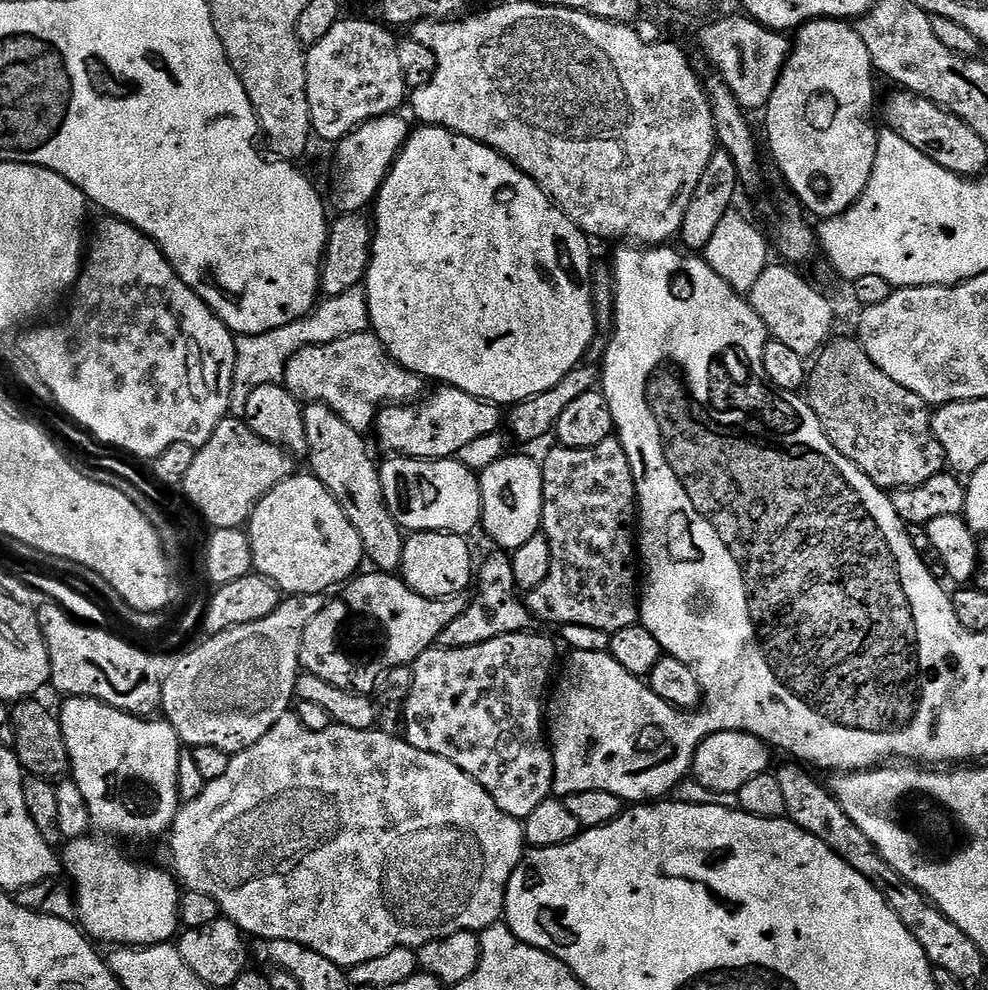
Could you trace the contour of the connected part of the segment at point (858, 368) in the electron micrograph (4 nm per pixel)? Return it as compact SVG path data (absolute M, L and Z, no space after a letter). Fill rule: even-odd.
M831 339L813 361L806 399L839 452L885 490L913 488L945 471L942 442L934 438L933 409L874 365L859 339Z

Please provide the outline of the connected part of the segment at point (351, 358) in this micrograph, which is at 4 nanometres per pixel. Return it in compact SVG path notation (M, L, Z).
M371 331L326 345L304 346L288 360L282 383L301 402L325 404L346 426L361 434L375 425L385 406L411 404L426 392L425 377L402 367Z

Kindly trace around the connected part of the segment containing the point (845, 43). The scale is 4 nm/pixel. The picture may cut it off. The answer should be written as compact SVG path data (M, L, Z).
M812 20L808 24L801 24L795 36L790 44L788 60L774 86L774 94L768 99L766 109L766 115L768 115L768 148L772 151L772 156L776 159L776 164L780 167L785 182L792 187L789 188L791 195L795 196L807 211L809 208L814 215L820 216L819 218L840 216L846 210L850 210L850 206L854 206L866 190L866 186L870 182L870 174L874 170L874 158L878 154L878 127L876 128L875 122L872 121L872 111L875 108L877 111L878 100L876 104L876 84L872 81L874 69L870 50L866 50L866 42L862 42L862 38L857 34L855 27L842 20Z

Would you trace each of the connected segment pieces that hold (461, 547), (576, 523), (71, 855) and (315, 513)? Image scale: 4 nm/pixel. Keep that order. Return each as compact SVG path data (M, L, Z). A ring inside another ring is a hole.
M453 532L411 533L404 541L399 570L404 584L431 600L444 600L448 596L467 593L474 580L472 548L468 542L465 537L455 536Z
M610 435L598 446L586 446L585 448L561 448L553 446L548 452L548 457L543 457L542 467L544 469L544 519L542 528L548 536L548 545L552 551L552 565L550 574L546 574L546 582L538 586L534 591L527 593L526 603L529 612L537 621L545 620L548 624L563 626L565 624L577 624L578 626L594 626L594 630L602 630L606 633L614 633L626 626L637 623L640 618L640 606L638 603L638 552L634 545L638 540L638 501L636 499L636 483L634 474L630 470L630 458L626 458L626 450L622 442L615 436Z
M92 839L73 840L62 852L62 868L72 879L70 884L83 931L101 945L148 948L151 944L169 943L182 928L182 888L175 875L148 864L135 864L114 845Z
M311 474L300 475L278 482L248 519L252 566L288 596L328 594L335 584L343 585L361 571L360 563L366 560L362 538L324 483Z

